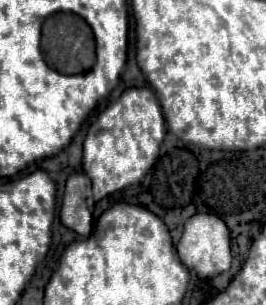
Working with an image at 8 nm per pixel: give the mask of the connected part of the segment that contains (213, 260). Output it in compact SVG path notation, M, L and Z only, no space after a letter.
M212 212L194 214L184 224L184 232L182 232L182 238L176 246L176 252L178 252L178 256L180 256L180 260L186 268L194 270L200 278L212 278L220 272L230 270L230 264L232 264L230 230L228 230L226 222L222 218L218 218L216 214L212 214Z

